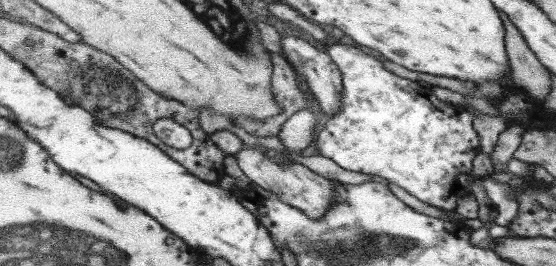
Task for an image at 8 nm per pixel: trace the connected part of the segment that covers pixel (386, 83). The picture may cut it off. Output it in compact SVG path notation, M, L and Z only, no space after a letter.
M332 45L328 49L328 53L331 55L331 58L334 59L335 64L339 65L339 70L342 71L343 89L345 89L342 100L345 105L343 105L343 113L337 113L333 119L326 119L322 123L322 127L319 129L316 137L317 149L319 149L320 155L328 157L337 163L337 165L349 171L356 171L369 176L379 176L399 186L399 188L407 191L417 199L429 205L433 205L433 207L440 208L441 210L454 210L455 207L457 207L457 203L459 203L459 199L462 199L465 195L471 195L471 185L473 185L473 183L475 185L479 184L485 189L484 191L491 201L492 209L496 209L498 212L496 220L494 221L497 225L502 225L503 227L508 226L518 216L520 202L511 196L511 187L509 187L508 183L499 183L499 181L495 181L495 179L491 179L489 176L477 177L477 175L473 173L473 159L482 152L482 138L479 132L474 128L474 122L475 119L477 119L475 118L475 114L469 113L469 110L461 106L455 106L449 102L441 101L442 99L439 99L431 90L421 87L417 81L400 77L393 71L386 69L386 66L383 65L379 59L367 55L365 51L361 51L361 49L357 49L357 47L351 47L351 45Z

